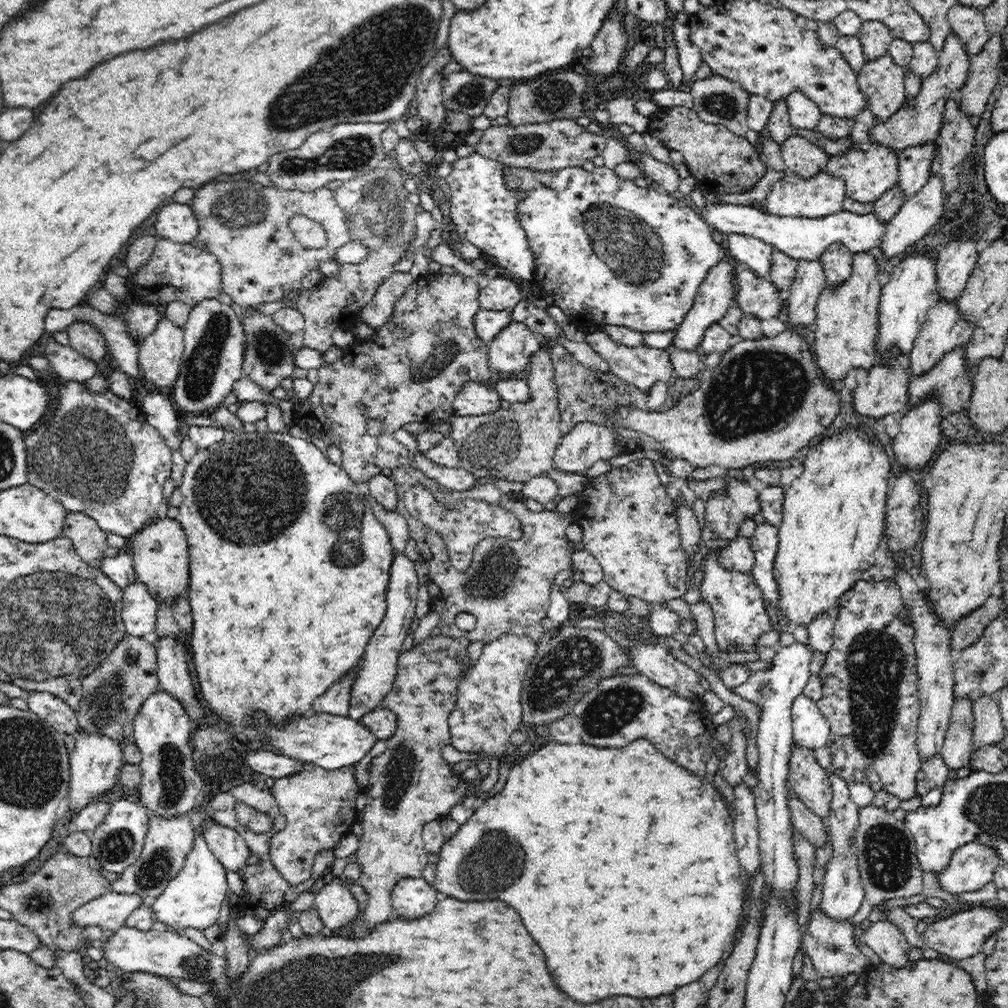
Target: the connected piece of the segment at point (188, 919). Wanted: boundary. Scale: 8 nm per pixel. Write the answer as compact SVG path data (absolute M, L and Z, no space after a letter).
M208 794L199 797L198 806L190 814L189 824L192 824L193 846L188 852L180 872L168 883L161 895L150 902L155 914L157 925L165 924L165 930L182 933L186 928L204 930L218 923L222 910L222 902L227 899L228 882L225 866L212 854L206 841L206 826L211 822L210 802Z

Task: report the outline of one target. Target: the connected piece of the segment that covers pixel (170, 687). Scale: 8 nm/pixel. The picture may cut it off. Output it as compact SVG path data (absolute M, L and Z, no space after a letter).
M162 637L153 641L157 654L157 675L160 686L174 695L186 709L192 726L198 728L198 722L204 716L204 708L196 697L194 678L186 662L184 648L172 637Z

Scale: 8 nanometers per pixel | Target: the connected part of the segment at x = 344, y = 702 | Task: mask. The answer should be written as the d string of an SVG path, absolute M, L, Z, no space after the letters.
M359 664L350 674L346 674L342 680L332 684L324 694L315 698L312 703L313 711L318 714L326 713L346 717L350 708L351 686L358 671Z

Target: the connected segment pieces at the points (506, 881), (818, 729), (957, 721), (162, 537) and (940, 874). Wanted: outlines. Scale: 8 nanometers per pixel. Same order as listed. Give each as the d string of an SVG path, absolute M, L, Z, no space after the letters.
M644 738L624 746L624 748L598 748L598 746L568 746L568 744L548 744L544 748L540 748L536 754L532 754L530 758L522 760L520 764L516 764L506 780L506 788L492 797L483 800L482 806L471 811L471 817L465 824L460 825L459 831L449 840L442 844L441 851L435 858L436 872L433 887L441 895L441 897L452 897L461 901L483 901L483 900L504 900L506 904L510 904L512 908L518 910L518 914L522 916L522 922L526 924L528 932L532 934L532 938L538 942L538 946L544 950L546 954L546 962L550 966L550 974L554 978L554 982L574 1000L578 1002L600 1002L608 996L634 996L634 998L656 998L662 994L672 994L676 988L696 982L698 978L704 976L704 972L708 972L714 966L718 965L720 958L724 956L726 944L732 942L732 934L736 932L736 924L740 920L742 914L742 906L744 906L744 888L738 884L742 882L742 874L740 874L740 862L736 858L736 846L734 846L734 828L732 828L732 818L730 818L732 809L723 795L712 785L712 783L704 782L702 778L696 778L694 774L688 774L686 770L680 770L680 766L676 766L676 762L668 762L668 758L664 758L654 746L652 742L644 742Z
M799 694L791 708L793 743L797 748L826 748L829 740L829 722L820 712L815 700Z
M965 698L953 701L951 720L940 752L948 770L958 770L969 764L970 755L973 753L972 705L974 702L969 702Z
M156 518L129 540L129 546L131 546L129 553L135 562L137 580L146 586L154 601L157 603L164 601L172 606L177 599L188 592L191 577L188 543L181 523L177 519Z
M968 843L957 848L950 858L950 864L946 870L938 871L936 877L939 880L941 888L950 892L950 894L962 894L962 892L974 892L994 880L994 872L1000 866L1000 860L996 852L988 845Z

